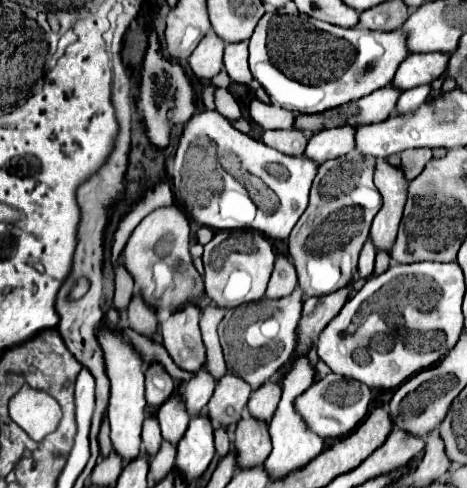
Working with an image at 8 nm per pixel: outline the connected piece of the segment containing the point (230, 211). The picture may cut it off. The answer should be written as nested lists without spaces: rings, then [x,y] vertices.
[[[196,109],[178,139],[178,147],[170,163],[170,175],[176,205],[182,207],[196,225],[216,231],[254,229],[264,233],[268,239],[284,241],[308,205],[308,191],[316,175],[316,163],[302,155],[284,155],[264,145],[260,139],[238,131],[216,109]]]

